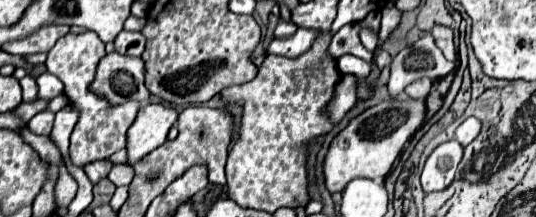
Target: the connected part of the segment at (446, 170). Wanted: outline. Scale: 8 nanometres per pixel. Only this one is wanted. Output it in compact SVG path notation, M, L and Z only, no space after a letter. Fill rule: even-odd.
M449 140L439 144L427 158L423 174L421 174L421 186L425 192L443 190L453 182L457 164L463 156L463 148L457 140Z

